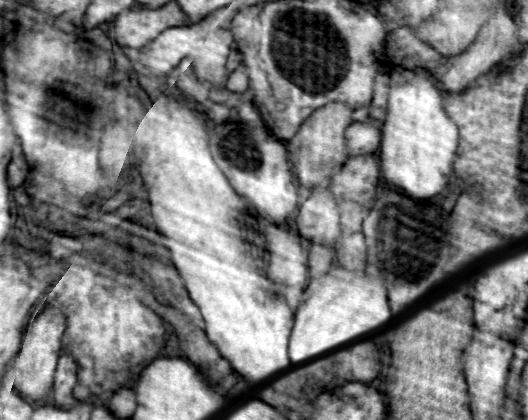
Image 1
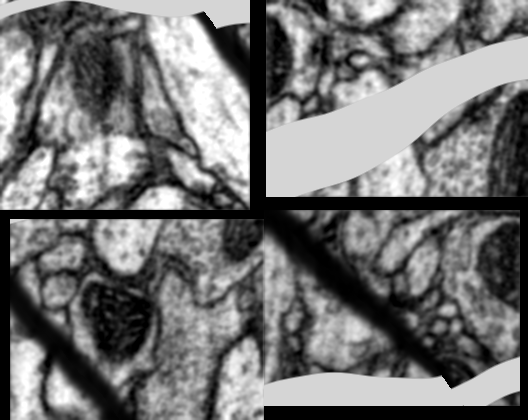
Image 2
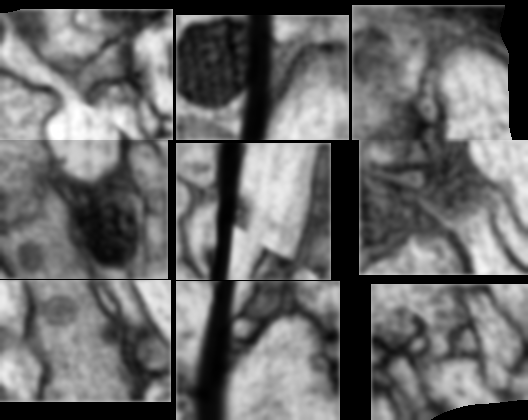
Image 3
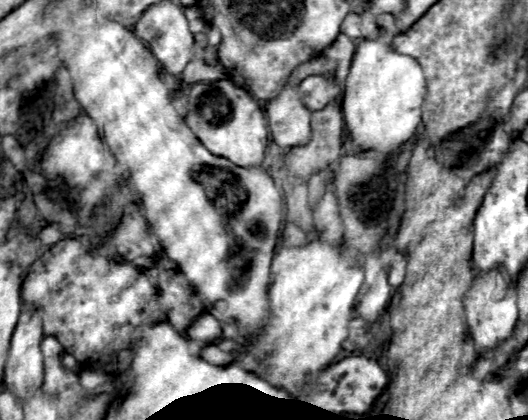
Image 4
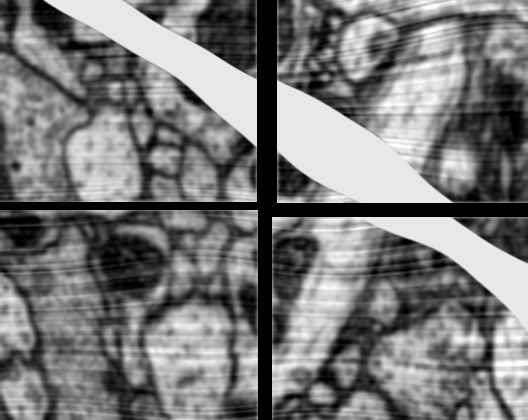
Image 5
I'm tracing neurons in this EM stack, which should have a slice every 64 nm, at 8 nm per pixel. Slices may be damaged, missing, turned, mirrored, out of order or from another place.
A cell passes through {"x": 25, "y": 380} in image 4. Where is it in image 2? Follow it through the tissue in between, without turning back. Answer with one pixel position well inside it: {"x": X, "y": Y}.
{"x": 22, "y": 194}

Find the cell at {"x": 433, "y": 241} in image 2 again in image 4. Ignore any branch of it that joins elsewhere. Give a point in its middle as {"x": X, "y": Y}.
{"x": 166, "y": 30}

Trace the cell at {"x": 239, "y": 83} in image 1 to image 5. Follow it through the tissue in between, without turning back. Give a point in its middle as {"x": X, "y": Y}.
{"x": 325, "y": 55}

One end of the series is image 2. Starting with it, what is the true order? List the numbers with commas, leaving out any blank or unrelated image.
2, 1, 3, 5, 4

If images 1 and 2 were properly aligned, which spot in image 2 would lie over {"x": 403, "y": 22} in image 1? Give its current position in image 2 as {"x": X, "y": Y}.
{"x": 352, "y": 20}

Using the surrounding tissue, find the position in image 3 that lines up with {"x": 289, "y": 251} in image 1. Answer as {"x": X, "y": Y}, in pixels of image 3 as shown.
{"x": 201, "y": 225}

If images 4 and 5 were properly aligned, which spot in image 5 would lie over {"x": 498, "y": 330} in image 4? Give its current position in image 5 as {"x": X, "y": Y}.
{"x": 20, "y": 410}

